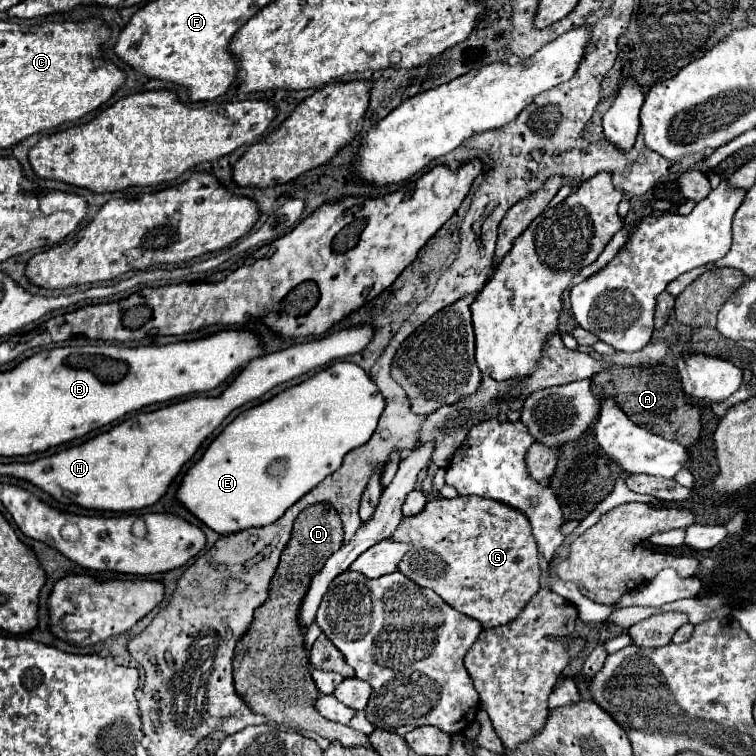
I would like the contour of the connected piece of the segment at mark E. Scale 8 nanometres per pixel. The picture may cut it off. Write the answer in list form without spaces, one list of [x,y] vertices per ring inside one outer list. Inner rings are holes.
[[[335,362],[309,380],[273,396],[271,400],[243,410],[233,422],[225,426],[225,430],[207,446],[203,456],[185,472],[175,498],[217,534],[233,534],[247,528],[263,528],[267,524],[273,524],[301,496],[305,496],[321,480],[333,474],[341,466],[341,460],[349,450],[363,446],[371,438],[383,408],[385,398],[381,390],[361,366],[353,362]],[[273,460],[283,460],[285,472],[281,476],[267,474],[267,466]]]

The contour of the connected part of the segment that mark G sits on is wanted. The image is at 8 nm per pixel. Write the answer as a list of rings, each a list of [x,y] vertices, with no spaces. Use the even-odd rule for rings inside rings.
[[[473,496],[429,500],[419,514],[401,520],[391,540],[411,546],[409,554],[405,554],[397,566],[401,574],[423,588],[431,588],[451,608],[479,620],[483,628],[511,622],[539,590],[539,552],[531,532],[531,524],[525,514],[501,502]]]

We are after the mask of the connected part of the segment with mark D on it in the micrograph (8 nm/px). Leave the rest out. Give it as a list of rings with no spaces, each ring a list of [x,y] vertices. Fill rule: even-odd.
[[[329,502],[313,504],[305,508],[293,526],[289,546],[283,550],[277,574],[273,578],[269,600],[257,608],[253,626],[245,640],[237,646],[235,656],[235,686],[237,694],[249,702],[249,708],[295,730],[309,730],[325,736],[327,740],[339,740],[343,746],[369,746],[365,734],[331,722],[317,714],[313,702],[317,698],[317,686],[309,672],[309,656],[303,646],[303,630],[299,630],[297,610],[301,598],[309,588],[311,578],[321,570],[325,560],[337,552],[343,544],[343,524],[337,510]]]

